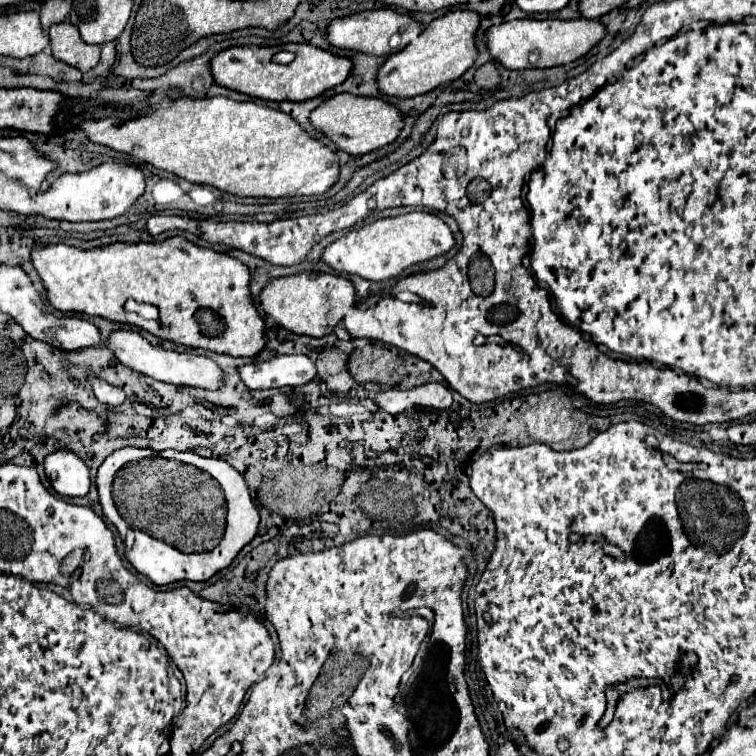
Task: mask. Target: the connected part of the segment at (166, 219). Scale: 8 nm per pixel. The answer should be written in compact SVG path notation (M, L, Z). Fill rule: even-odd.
M155 214L155 216L151 216L147 220L147 230L153 236L161 234L165 230L177 230L177 228L181 228L181 230L193 228L193 222L185 224L185 218L179 218L179 216L159 216L159 214Z

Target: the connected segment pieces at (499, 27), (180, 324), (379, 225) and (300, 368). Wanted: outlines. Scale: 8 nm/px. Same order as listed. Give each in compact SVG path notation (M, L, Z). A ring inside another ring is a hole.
M513 20L503 24L493 24L485 32L487 50L501 66L507 70L523 70L523 68L551 68L569 64L581 56L585 56L601 38L605 36L605 26L599 20Z
M173 236L163 242L115 242L93 250L81 250L67 244L35 246L31 250L31 264L47 290L47 300L61 312L85 312L91 316L133 324L163 340L229 356L255 356L265 346L263 320L257 316L249 298L249 268L229 254L201 248L181 236ZM127 298L155 304L161 312L161 320L145 320L137 314L127 314L123 310Z
M411 212L395 218L381 218L361 228L351 228L343 238L323 248L321 260L329 264L335 272L357 274L365 280L381 282L399 276L415 262L423 262L447 252L453 242L455 240L449 226L439 216L429 212Z
M303 354L275 356L267 362L251 362L237 368L239 378L251 390L301 386L317 376L313 362Z

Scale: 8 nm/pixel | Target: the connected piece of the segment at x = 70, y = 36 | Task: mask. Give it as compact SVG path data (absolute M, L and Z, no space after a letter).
M71 22L53 24L49 28L49 38L51 38L49 46L55 58L79 70L91 70L93 66L97 66L99 56L101 56L101 46L87 44L81 38L81 32L77 30L75 24Z

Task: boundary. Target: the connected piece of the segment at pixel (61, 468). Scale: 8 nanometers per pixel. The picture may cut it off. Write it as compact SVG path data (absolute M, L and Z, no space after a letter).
M55 450L43 460L45 476L61 496L85 496L89 492L89 468L69 450Z

